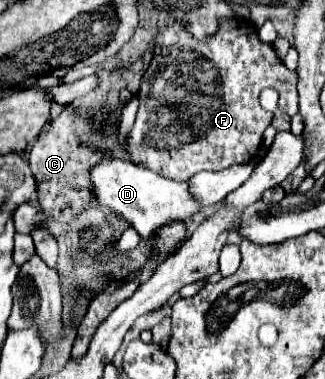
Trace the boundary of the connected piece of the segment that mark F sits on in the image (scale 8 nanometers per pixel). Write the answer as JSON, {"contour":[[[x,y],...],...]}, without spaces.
{"contour":[[[234,18],[234,20],[224,20],[220,24],[220,30],[214,38],[210,38],[208,42],[198,42],[194,40],[186,28],[180,24],[180,22],[174,22],[170,26],[164,26],[156,38],[156,48],[154,48],[154,58],[148,66],[148,70],[144,72],[142,76],[142,84],[140,84],[140,108],[138,108],[138,114],[136,114],[136,122],[132,126],[132,132],[126,140],[128,148],[130,148],[130,162],[136,164],[136,166],[144,166],[144,168],[150,168],[154,170],[156,174],[160,176],[166,176],[166,178],[172,178],[176,182],[184,182],[184,180],[190,180],[194,174],[202,172],[202,170],[224,170],[232,164],[244,164],[244,162],[252,162],[258,154],[258,148],[262,146],[262,134],[264,130],[270,126],[272,122],[272,112],[266,112],[260,102],[258,102],[258,96],[264,88],[274,88],[278,90],[280,94],[280,102],[278,102],[278,108],[290,116],[294,116],[298,112],[298,90],[296,90],[296,72],[288,70],[278,58],[276,58],[276,52],[270,44],[264,44],[258,40],[258,34],[256,34],[256,28],[248,22],[248,20],[242,20],[242,18]]]}

